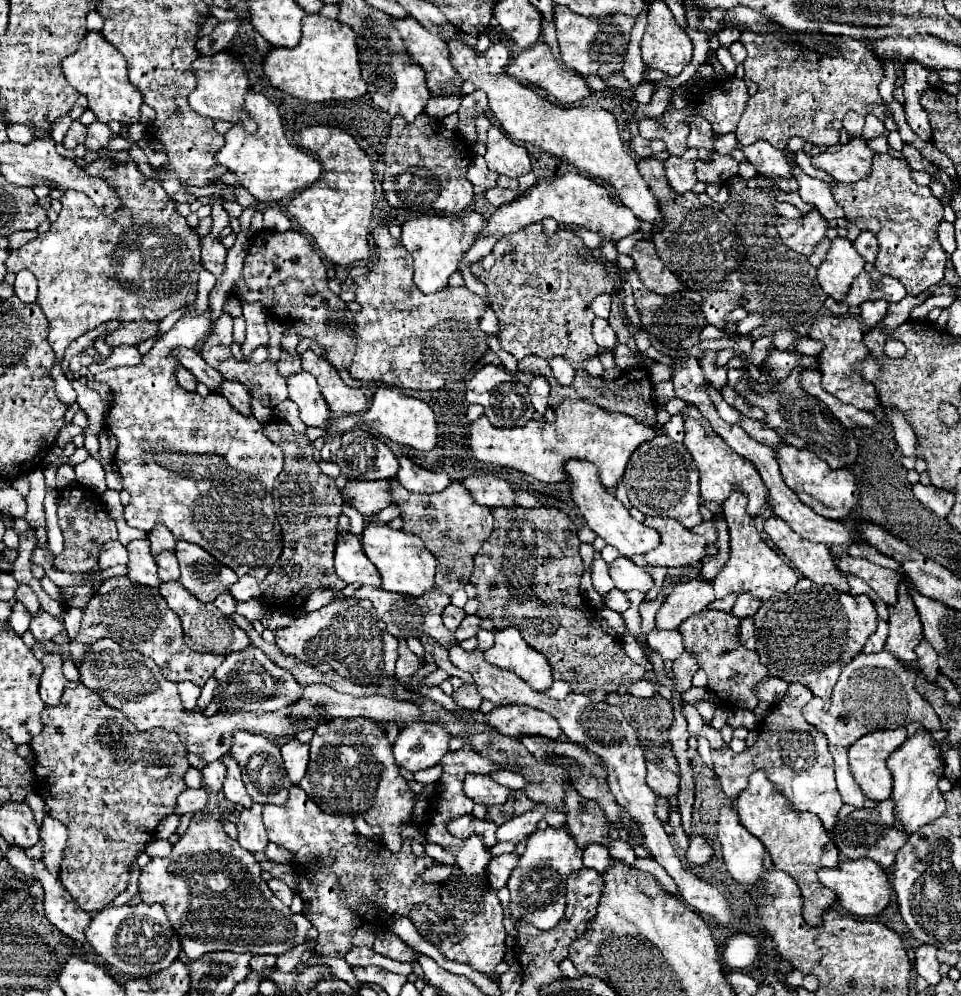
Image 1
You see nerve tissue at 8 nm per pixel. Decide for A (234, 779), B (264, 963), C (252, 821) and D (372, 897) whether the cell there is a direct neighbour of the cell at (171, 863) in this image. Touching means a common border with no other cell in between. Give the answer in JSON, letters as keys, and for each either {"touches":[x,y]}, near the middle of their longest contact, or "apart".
{"A":{"touches":[226,771]},"B":{"touches":[265,954]},"C":{"touches":[243,847]},"D":{"touches":[309,920]}}

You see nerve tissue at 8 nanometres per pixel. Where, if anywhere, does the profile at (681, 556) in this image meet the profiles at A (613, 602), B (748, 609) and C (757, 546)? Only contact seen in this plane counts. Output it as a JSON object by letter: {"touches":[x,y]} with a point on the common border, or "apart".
{"A":"apart","B":"apart","C":"apart"}

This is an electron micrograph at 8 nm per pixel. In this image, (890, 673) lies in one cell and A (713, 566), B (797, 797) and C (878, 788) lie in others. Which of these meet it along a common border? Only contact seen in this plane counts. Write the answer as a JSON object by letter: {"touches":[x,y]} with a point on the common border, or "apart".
{"A":"apart","B":{"touches":[811,722]},"C":{"touches":[852,773]}}

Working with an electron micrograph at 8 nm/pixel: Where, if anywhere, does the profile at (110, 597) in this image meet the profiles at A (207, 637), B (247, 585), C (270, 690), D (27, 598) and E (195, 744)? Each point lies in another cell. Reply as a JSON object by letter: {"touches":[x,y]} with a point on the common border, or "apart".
{"A":{"touches":[182,628]},"B":"apart","C":{"touches":[217,666]},"D":"apart","E":{"touches":[132,650]}}

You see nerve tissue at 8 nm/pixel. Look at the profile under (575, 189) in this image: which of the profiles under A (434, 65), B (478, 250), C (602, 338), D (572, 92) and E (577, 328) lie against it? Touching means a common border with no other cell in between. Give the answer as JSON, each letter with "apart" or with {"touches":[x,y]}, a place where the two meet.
{"A":"apart","B":{"touches":[485,238]},"C":"apart","D":"apart","E":{"touches":[522,229]}}

